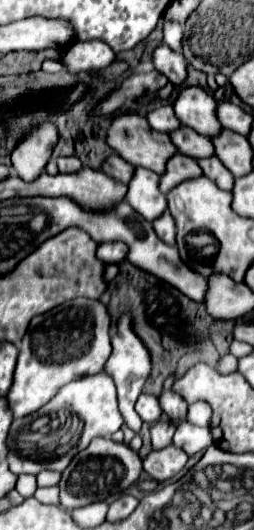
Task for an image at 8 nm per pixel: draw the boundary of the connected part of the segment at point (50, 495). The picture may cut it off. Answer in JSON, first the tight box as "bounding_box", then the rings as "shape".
{"bounding_box":[34,487,58,505],"shape":[[[46,487],[46,489],[36,489],[34,499],[38,499],[40,503],[50,503],[50,505],[58,505],[58,487]]]}

